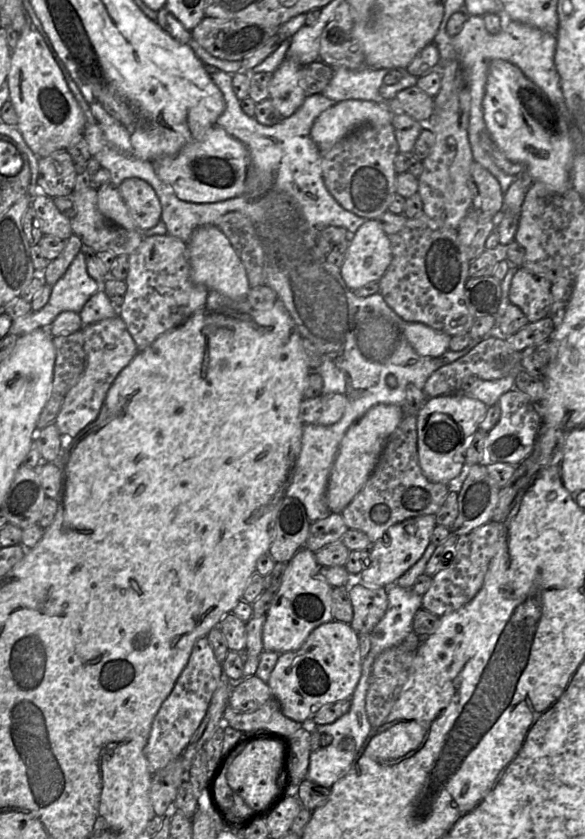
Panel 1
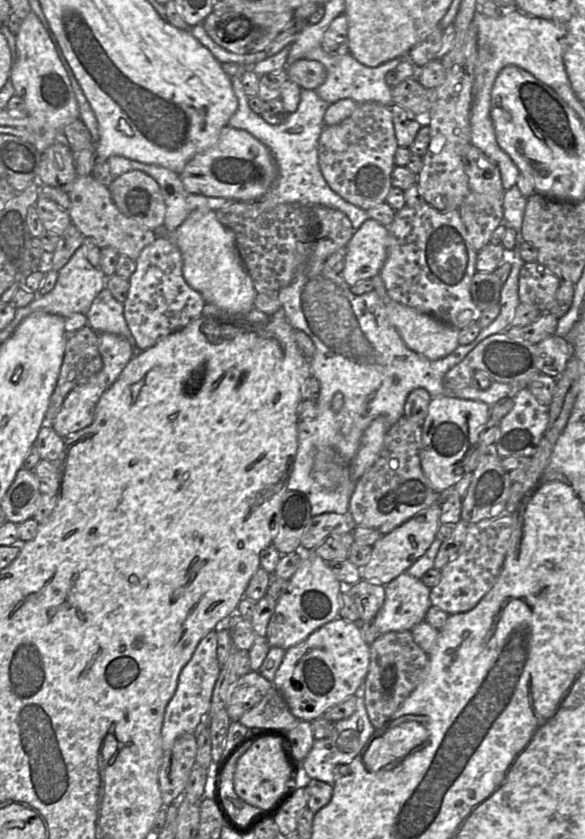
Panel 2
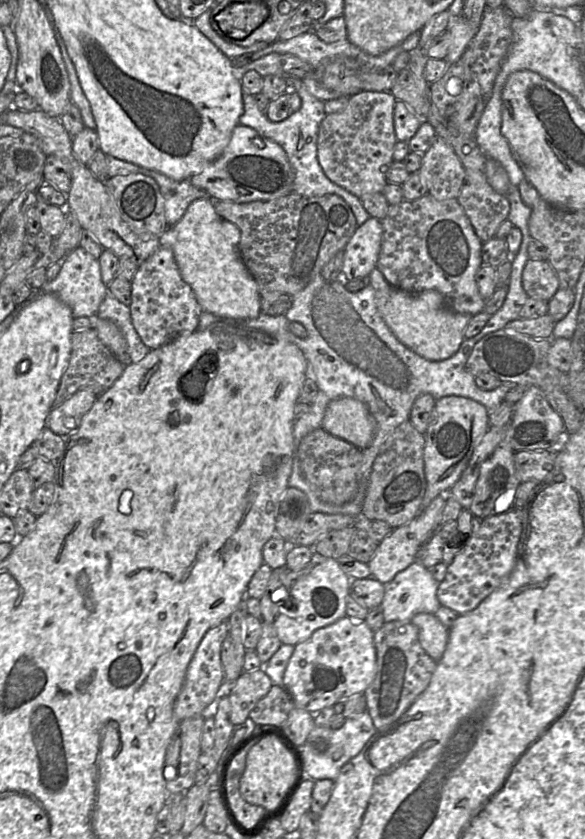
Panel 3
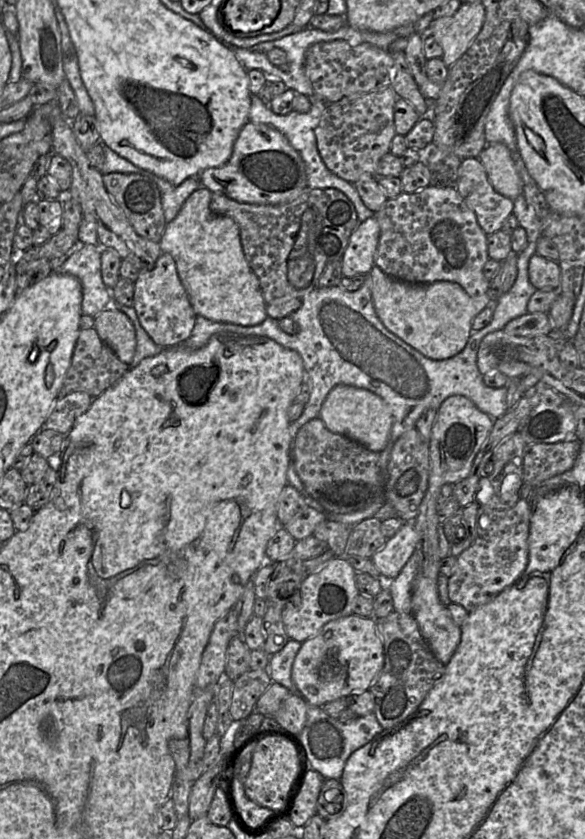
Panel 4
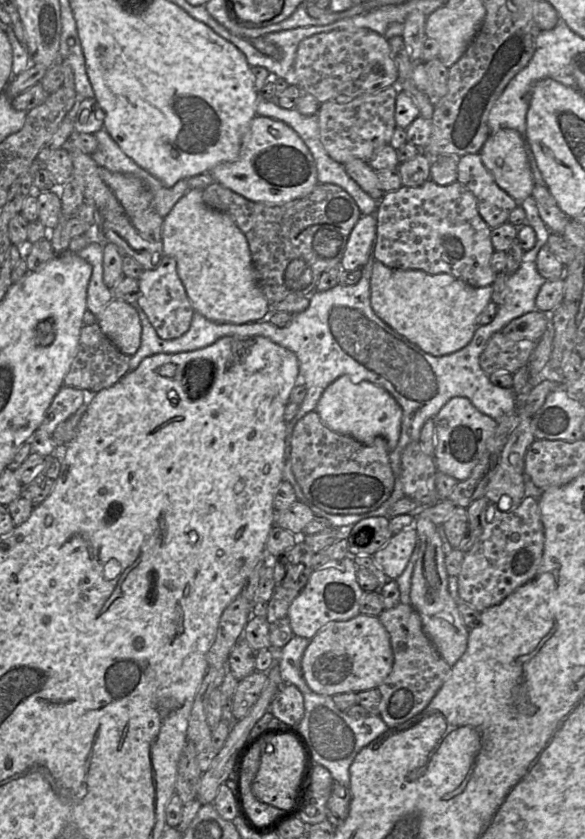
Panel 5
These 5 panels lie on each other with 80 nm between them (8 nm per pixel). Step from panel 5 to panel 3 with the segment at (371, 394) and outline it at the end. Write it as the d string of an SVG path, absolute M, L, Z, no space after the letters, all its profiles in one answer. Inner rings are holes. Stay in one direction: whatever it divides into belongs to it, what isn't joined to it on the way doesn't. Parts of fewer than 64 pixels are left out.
M349 397L331 400L322 420L324 430L361 450L371 444L375 427L375 420L367 406Z

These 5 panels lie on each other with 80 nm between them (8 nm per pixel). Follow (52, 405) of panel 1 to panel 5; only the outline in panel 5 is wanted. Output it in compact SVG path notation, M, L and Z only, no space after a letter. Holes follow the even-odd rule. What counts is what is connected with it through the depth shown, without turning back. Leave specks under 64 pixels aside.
M97 322L91 326L83 326L77 353L65 375L63 386L81 389L89 396L93 395L120 381L129 372L130 358L111 342Z

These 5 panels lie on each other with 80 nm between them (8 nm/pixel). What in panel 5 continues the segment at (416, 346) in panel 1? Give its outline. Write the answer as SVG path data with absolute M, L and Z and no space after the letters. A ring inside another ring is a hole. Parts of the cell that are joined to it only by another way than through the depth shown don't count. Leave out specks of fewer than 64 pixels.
M374 261L370 278L370 303L375 314L398 334L432 356L465 347L477 329L477 317L492 301L492 284L473 287L449 274L392 269Z

